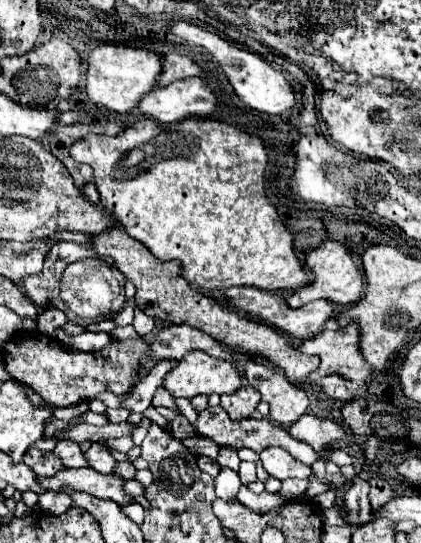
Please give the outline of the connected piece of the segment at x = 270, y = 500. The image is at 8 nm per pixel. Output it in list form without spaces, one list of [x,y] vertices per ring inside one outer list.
[[[240,487],[240,491],[238,491],[238,497],[236,497],[240,503],[244,503],[250,511],[256,511],[258,515],[262,515],[262,513],[268,513],[270,509],[274,509],[274,507],[280,507],[282,503],[284,503],[284,499],[278,495],[278,493],[260,493],[260,495],[256,495],[256,493],[252,493],[248,487]]]

